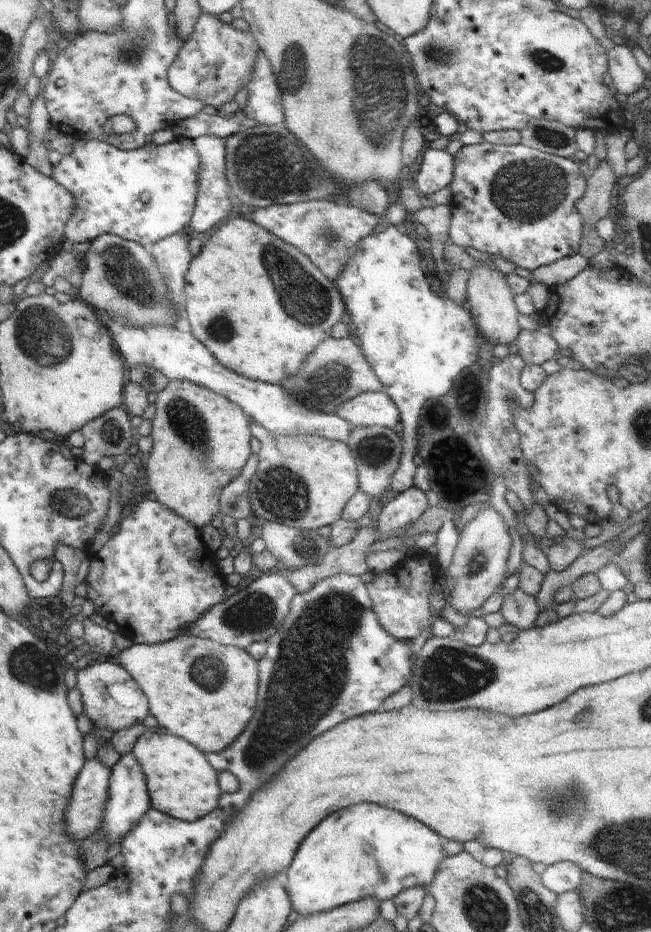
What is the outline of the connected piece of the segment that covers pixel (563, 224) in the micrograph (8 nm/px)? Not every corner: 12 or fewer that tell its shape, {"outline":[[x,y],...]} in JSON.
{"outline":[[453,156],[449,235],[532,271],[577,253],[580,162]]}

